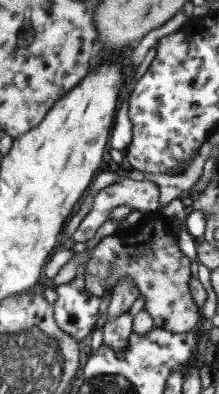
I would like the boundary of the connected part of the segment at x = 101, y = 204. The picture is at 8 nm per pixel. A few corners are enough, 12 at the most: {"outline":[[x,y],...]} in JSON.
{"outline":[[128,177],[99,189],[90,211],[60,247],[85,243],[117,205],[157,210],[159,190]]}

